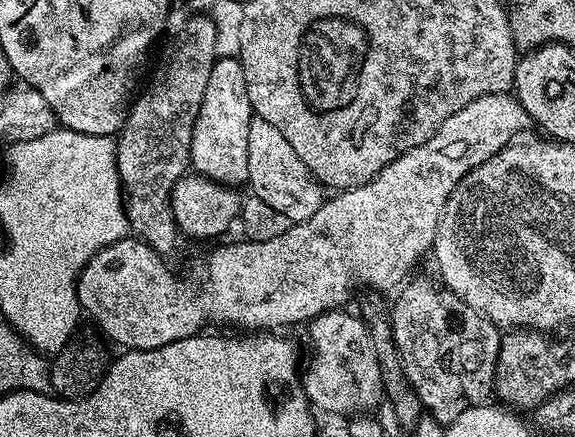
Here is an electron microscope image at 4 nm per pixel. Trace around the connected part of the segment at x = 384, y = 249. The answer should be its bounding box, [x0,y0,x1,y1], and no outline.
[77,94,531,351]

